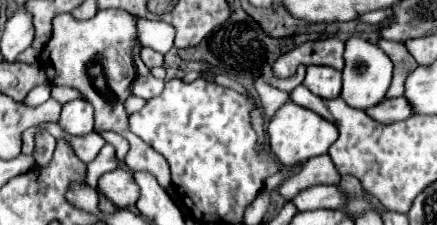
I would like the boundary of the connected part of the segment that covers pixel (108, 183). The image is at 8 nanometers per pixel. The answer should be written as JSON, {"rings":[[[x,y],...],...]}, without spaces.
{"rings":[[[122,168],[102,174],[98,180],[98,192],[118,208],[130,208],[138,198],[138,186],[132,178],[132,172]]]}

